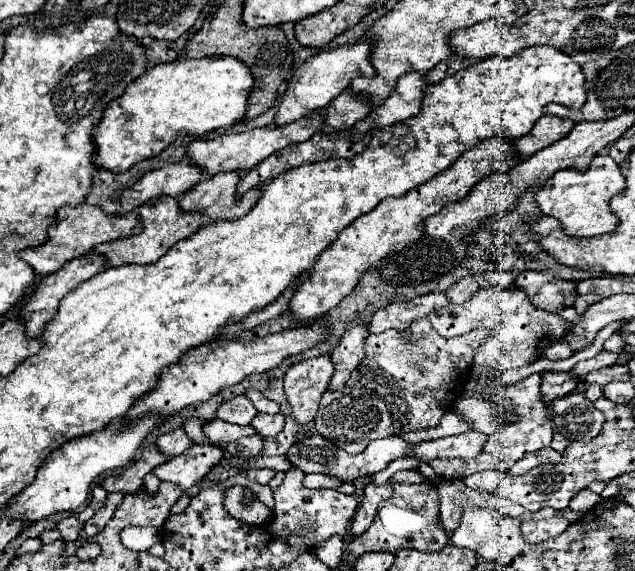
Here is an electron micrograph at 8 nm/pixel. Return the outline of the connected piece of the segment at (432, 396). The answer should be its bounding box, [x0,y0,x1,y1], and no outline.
[315,318,489,454]

